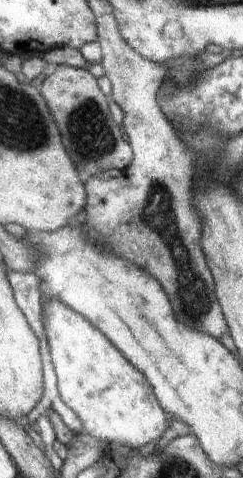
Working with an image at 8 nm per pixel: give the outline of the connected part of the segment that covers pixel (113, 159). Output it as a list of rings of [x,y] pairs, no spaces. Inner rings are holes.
[[[76,64],[58,65],[55,72],[43,80],[42,92],[61,131],[63,147],[67,149],[83,181],[87,181],[87,177],[93,177],[103,169],[121,171],[131,163],[131,147],[121,137],[120,127],[110,114],[109,97],[103,94],[97,84],[97,78],[88,69],[77,67]]]

